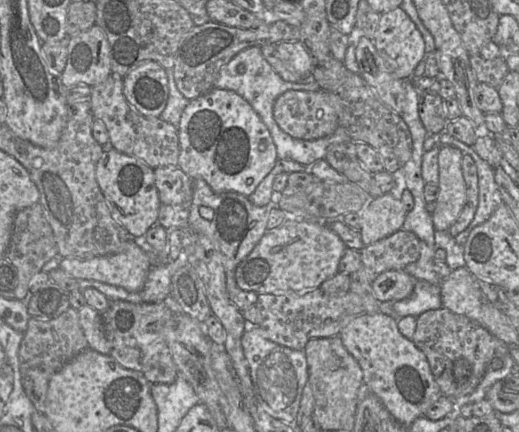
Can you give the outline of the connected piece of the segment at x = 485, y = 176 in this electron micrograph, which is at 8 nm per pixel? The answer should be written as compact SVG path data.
M449 134L440 135L440 142L443 145L453 146L469 155L476 164L478 174L479 200L475 216L469 226L455 236L455 241L459 245L463 245L470 232L477 226L486 222L494 211L502 204L502 196L495 182L495 170L485 160L483 160L471 146L455 139Z

